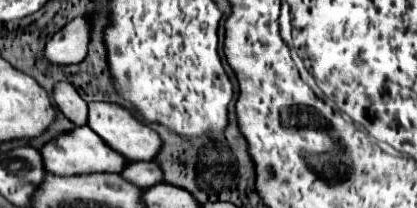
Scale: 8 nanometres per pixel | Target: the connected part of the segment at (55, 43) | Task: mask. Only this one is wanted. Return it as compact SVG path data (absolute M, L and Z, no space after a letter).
M74 18L72 22L68 22L46 42L44 60L52 64L76 64L84 60L90 40L88 28L90 28L88 18Z

